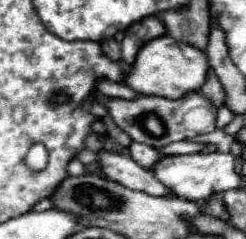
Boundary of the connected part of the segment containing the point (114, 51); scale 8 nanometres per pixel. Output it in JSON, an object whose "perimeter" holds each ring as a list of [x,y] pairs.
{"perimeter":[[[113,38],[101,42],[101,48],[103,48],[103,54],[105,54],[109,60],[113,60],[113,62],[119,62],[119,60],[121,60],[121,48],[119,48],[119,44],[117,44]]]}

